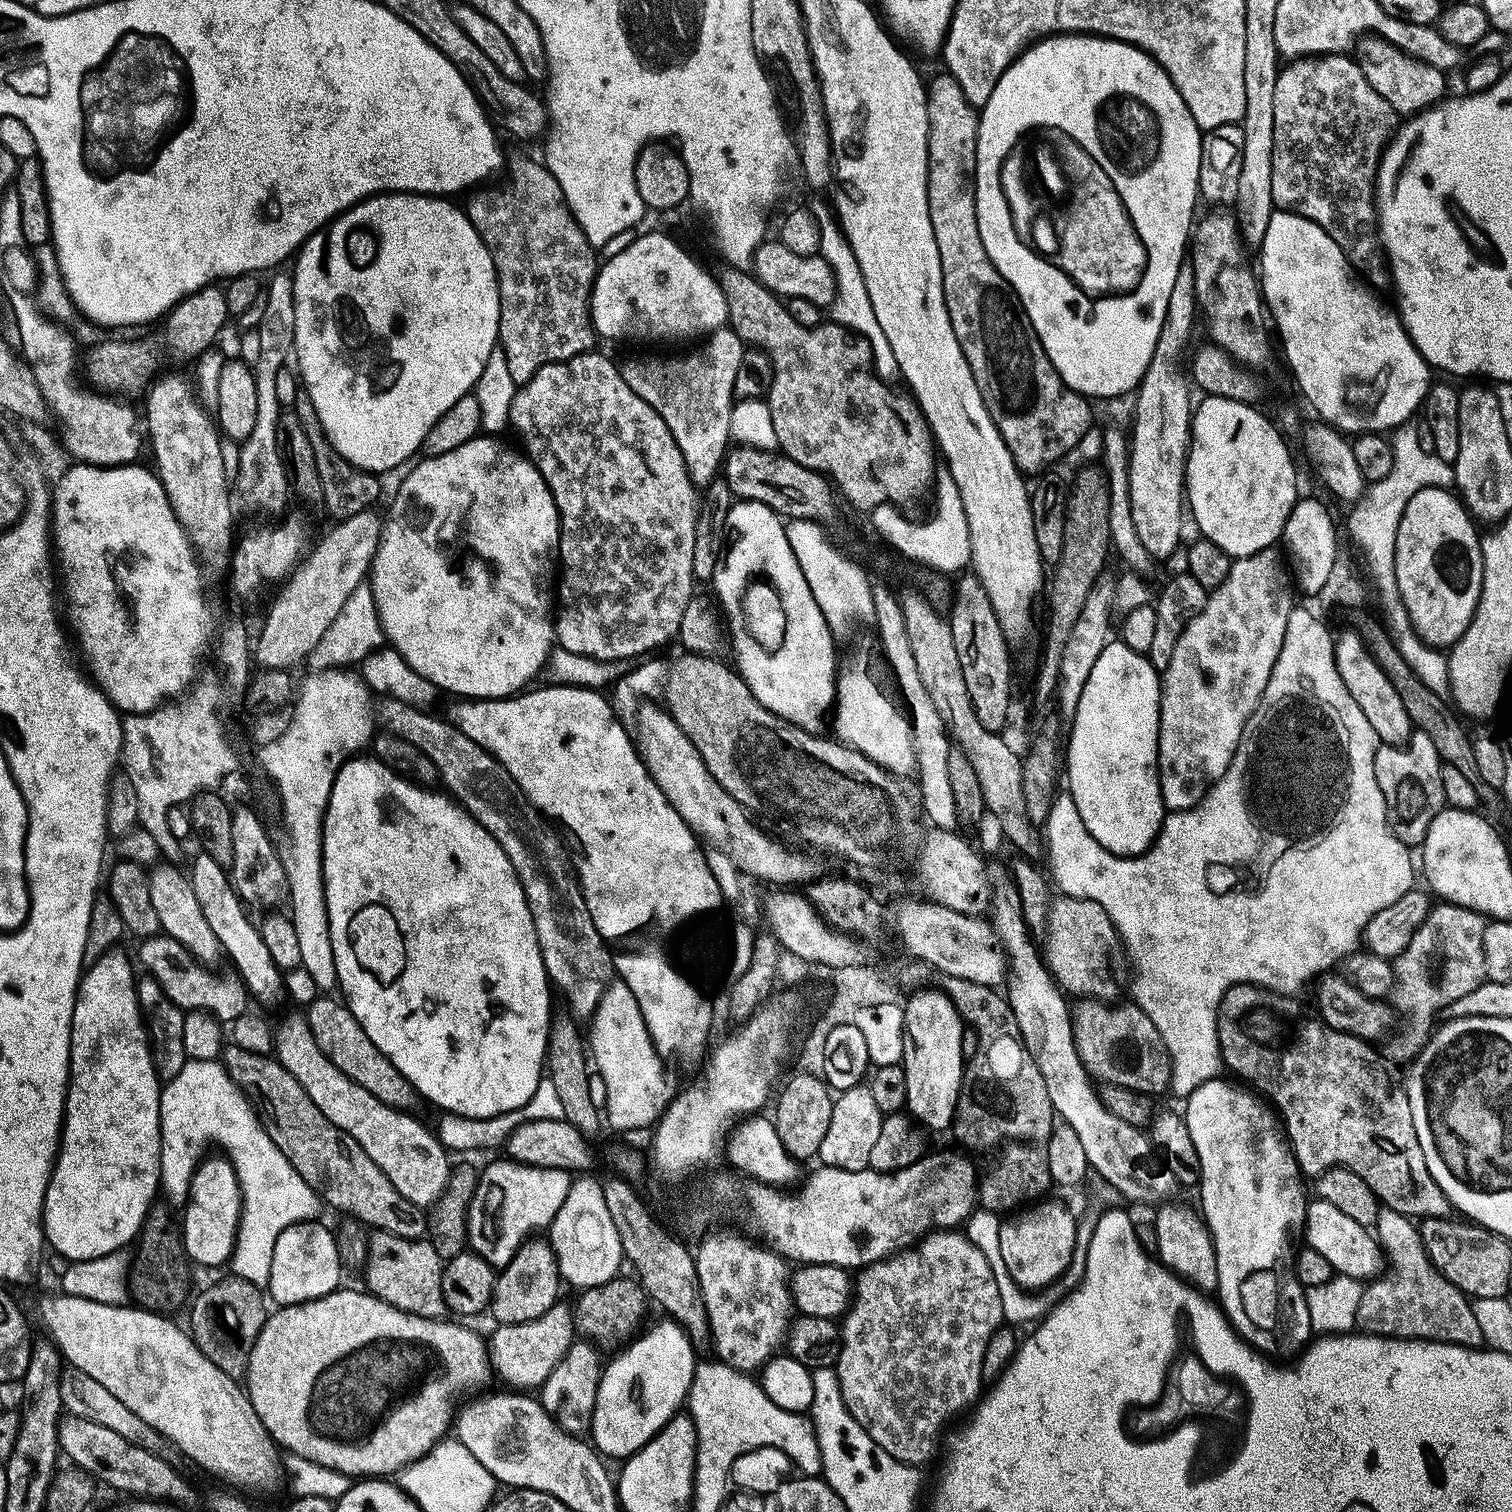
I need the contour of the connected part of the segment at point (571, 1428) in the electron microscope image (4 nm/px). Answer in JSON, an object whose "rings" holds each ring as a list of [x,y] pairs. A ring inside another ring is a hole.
{"rings":[[[578,1340],[540,1390],[540,1401],[545,1410],[564,1432],[575,1436],[587,1435],[592,1429],[604,1369],[598,1355],[599,1351],[594,1344]]]}

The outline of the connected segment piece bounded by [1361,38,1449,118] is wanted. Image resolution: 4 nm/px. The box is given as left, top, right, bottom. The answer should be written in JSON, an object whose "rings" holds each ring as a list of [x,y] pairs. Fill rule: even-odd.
{"rings":[[[1385,39],[1377,41],[1378,46],[1368,46],[1364,50],[1366,62],[1361,65],[1367,81],[1386,98],[1397,115],[1410,118],[1421,115],[1428,109],[1437,106],[1447,97],[1449,77],[1440,68],[1406,55],[1396,45]]]}

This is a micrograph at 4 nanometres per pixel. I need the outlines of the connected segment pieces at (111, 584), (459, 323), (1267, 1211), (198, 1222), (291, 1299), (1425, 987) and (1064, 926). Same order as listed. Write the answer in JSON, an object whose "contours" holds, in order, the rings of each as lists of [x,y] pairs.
{"contours":[[[[77,463],[74,468],[60,480],[60,485],[54,488],[54,548],[58,560],[64,563],[62,568],[62,584],[68,587],[68,604],[72,607],[72,624],[76,627],[75,639],[79,651],[84,651],[83,659],[88,659],[87,667],[94,677],[95,683],[109,696],[113,704],[124,714],[141,716],[147,712],[157,712],[173,702],[179,701],[197,683],[201,675],[200,667],[204,664],[204,655],[208,647],[213,647],[214,637],[218,632],[218,623],[212,617],[212,608],[208,605],[208,596],[204,593],[204,576],[201,561],[187,530],[181,526],[176,516],[174,506],[166,494],[159,475],[148,468],[129,466],[120,468],[97,468],[90,464]]],[[[415,194],[374,196],[371,200],[365,200],[364,203],[356,205],[355,208],[350,209],[344,215],[336,217],[324,231],[310,237],[304,243],[304,247],[299,249],[298,255],[294,260],[294,265],[296,264],[292,277],[294,282],[294,310],[296,311],[296,347],[294,356],[297,361],[300,359],[300,376],[304,379],[305,386],[308,387],[305,388],[306,395],[314,402],[314,410],[318,410],[318,418],[322,422],[322,426],[334,446],[334,450],[338,450],[338,454],[342,454],[342,458],[346,458],[346,462],[350,462],[355,468],[360,468],[363,472],[373,474],[392,472],[395,468],[402,467],[415,452],[419,453],[424,447],[426,438],[434,430],[434,426],[438,426],[440,419],[450,410],[454,410],[454,406],[458,406],[458,402],[462,402],[462,398],[473,395],[476,383],[482,378],[482,370],[486,370],[486,362],[490,362],[490,354],[494,354],[494,350],[500,342],[500,287],[496,281],[494,258],[490,258],[490,250],[486,250],[478,230],[474,230],[474,226],[469,222],[467,211],[460,209],[459,212],[452,204],[455,203],[435,196],[417,196]]],[[[1217,1078],[1198,1086],[1186,1100],[1186,1136],[1192,1139],[1192,1148],[1200,1159],[1199,1207],[1212,1234],[1218,1258],[1218,1296],[1224,1300],[1240,1300],[1245,1318],[1264,1335],[1250,1340],[1251,1347],[1264,1354],[1299,1353],[1313,1343],[1314,1333],[1308,1292],[1296,1277],[1292,1239],[1304,1231],[1310,1196],[1304,1193],[1306,1180],[1279,1115],[1255,1091],[1236,1084],[1227,1084],[1224,1078]]],[[[227,1158],[205,1159],[192,1180],[192,1194],[188,1197],[182,1220],[182,1239],[189,1261],[204,1268],[220,1268],[231,1261],[239,1238],[240,1217],[243,1214],[243,1194],[238,1174]]],[[[317,1221],[292,1225],[280,1234],[272,1257],[272,1270],[267,1291],[277,1307],[300,1307],[311,1301],[328,1297],[341,1289],[344,1263],[339,1250],[339,1241]]],[[[1444,902],[1433,907],[1432,913],[1420,927],[1410,946],[1406,946],[1404,953],[1394,961],[1395,1011],[1399,1015],[1401,1012],[1406,1019],[1428,1028],[1439,1012],[1447,1013],[1456,1002],[1462,1002],[1466,994],[1474,994],[1478,986],[1486,983],[1488,966],[1484,935],[1488,925],[1489,921],[1479,912],[1459,908],[1457,904]]],[[[1061,895],[1052,906],[1047,940],[1047,965],[1069,997],[1105,1002],[1116,1002],[1123,997],[1120,995],[1124,992],[1124,983],[1130,980],[1130,957],[1110,914],[1098,902]]]]}

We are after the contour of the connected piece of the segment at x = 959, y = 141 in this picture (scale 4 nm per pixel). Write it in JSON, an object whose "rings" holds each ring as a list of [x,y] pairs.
{"rings":[[[941,74],[927,89],[928,93],[928,121],[930,122],[930,134],[928,135],[928,201],[930,202],[930,218],[934,226],[934,238],[938,242],[938,254],[942,258],[942,274],[944,275],[944,293],[946,294],[947,310],[950,314],[950,322],[954,326],[954,334],[962,346],[962,354],[966,354],[966,362],[970,362],[970,370],[976,379],[976,385],[986,402],[986,410],[994,418],[1010,454],[1016,459],[1016,465],[1021,473],[1044,472],[1051,464],[1059,462],[1063,456],[1068,456],[1084,440],[1084,435],[1092,428],[1092,408],[1087,399],[1077,394],[1074,390],[1064,387],[1064,379],[1056,373],[1054,365],[1048,361],[1048,355],[1040,339],[1037,338],[1032,326],[1028,322],[1024,309],[1020,307],[1015,292],[1009,288],[1008,283],[998,274],[994,262],[990,262],[990,254],[986,254],[986,246],[982,246],[982,234],[978,230],[978,202],[976,201],[976,150],[978,148],[978,130],[980,129],[980,117],[977,109],[964,96],[959,82],[953,80],[947,74]]]}

